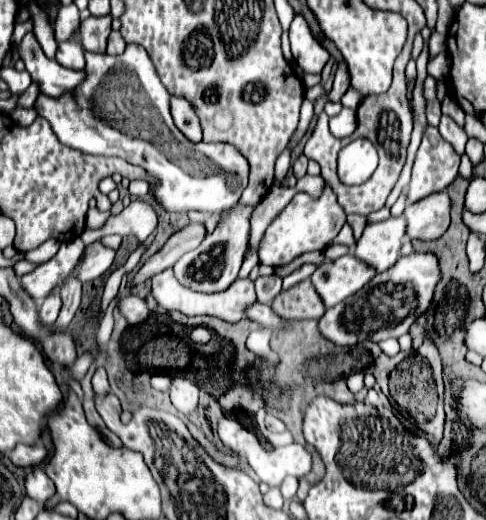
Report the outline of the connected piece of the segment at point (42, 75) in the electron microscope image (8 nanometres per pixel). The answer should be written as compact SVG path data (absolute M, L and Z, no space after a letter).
M28 33L18 45L18 55L24 61L32 81L40 83L40 91L48 97L60 97L64 93L72 93L86 79L86 71L72 71L62 67L60 63L48 59L34 33Z

